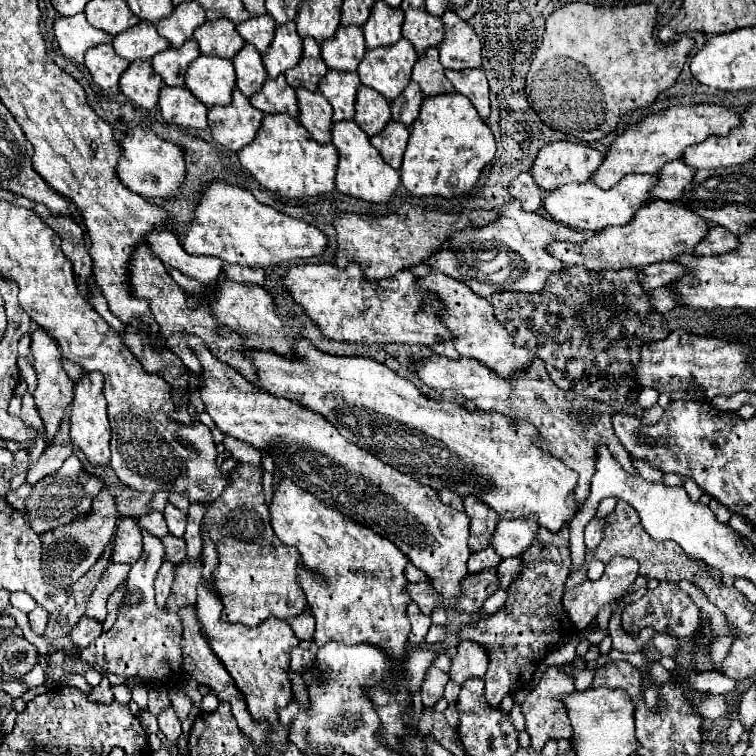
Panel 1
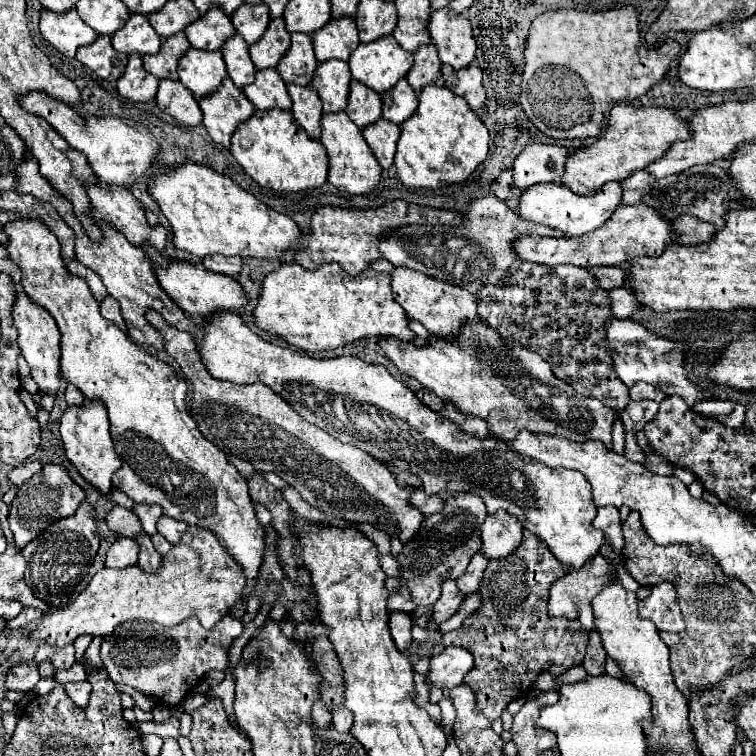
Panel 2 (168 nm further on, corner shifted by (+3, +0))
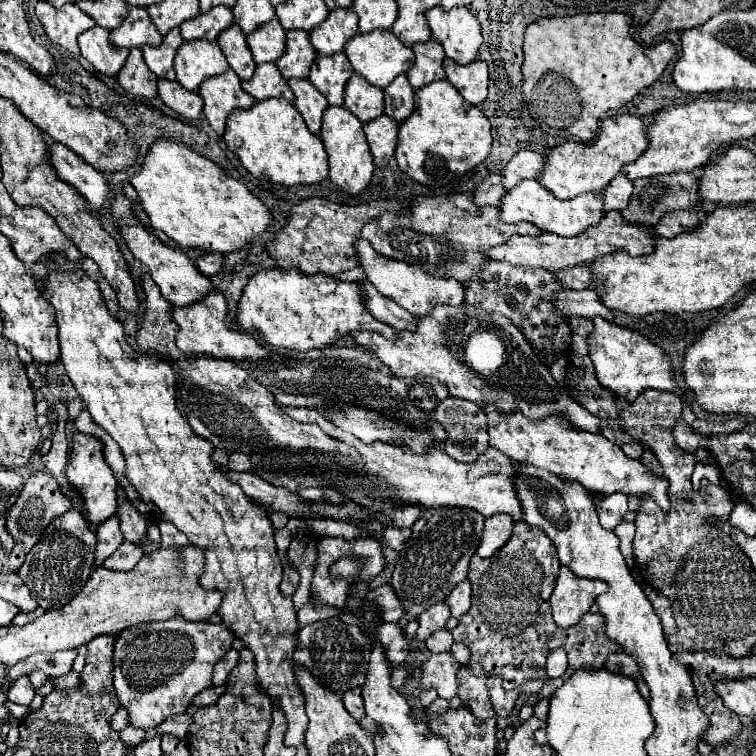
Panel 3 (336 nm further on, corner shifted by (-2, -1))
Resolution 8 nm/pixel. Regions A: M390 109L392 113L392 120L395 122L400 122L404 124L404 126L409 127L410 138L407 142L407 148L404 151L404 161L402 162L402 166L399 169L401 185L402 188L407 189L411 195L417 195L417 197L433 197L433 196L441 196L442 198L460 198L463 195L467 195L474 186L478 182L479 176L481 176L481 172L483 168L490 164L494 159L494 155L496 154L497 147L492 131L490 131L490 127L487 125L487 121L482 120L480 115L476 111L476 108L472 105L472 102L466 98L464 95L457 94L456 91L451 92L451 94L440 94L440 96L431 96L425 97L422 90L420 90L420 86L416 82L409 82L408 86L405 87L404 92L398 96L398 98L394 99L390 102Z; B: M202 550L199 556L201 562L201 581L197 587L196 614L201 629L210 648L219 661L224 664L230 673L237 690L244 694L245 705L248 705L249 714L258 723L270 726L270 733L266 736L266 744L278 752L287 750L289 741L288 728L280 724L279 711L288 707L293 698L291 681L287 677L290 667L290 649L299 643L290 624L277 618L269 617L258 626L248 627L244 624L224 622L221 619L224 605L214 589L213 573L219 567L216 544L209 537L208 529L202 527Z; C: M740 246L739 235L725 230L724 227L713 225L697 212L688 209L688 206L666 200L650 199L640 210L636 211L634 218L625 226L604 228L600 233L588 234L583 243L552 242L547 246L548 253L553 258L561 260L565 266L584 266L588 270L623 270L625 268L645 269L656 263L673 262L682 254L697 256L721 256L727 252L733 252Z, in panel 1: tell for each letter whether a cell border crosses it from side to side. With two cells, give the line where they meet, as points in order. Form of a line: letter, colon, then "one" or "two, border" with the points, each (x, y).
A: two, border (424, 96), (419, 113), (410, 127)
B: one
C: two, border (712, 224), (703, 240), (694, 249), (695, 254)

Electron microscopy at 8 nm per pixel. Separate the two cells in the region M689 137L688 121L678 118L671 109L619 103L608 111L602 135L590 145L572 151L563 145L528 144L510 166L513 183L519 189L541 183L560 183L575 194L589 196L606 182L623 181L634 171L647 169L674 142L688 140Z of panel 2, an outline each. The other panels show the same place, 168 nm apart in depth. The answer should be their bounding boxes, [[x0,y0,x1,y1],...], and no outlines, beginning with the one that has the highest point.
[[560,103,689,196],[510,144,570,189]]

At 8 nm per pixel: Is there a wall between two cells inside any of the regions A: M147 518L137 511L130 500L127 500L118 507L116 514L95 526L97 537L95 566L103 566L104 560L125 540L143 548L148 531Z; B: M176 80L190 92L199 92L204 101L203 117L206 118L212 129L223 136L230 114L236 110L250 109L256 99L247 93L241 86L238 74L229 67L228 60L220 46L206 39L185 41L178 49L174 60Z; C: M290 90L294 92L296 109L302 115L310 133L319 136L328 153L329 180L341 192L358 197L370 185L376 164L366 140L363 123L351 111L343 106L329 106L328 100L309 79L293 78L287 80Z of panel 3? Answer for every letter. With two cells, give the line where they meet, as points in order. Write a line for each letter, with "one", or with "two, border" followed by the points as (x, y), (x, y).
A: two, border (116, 513), (119, 519), (121, 535), (125, 539)
B: two, border (229, 69), (218, 75), (209, 76), (198, 87), (199, 91)
C: two, border (329, 106), (321, 118), (319, 135)

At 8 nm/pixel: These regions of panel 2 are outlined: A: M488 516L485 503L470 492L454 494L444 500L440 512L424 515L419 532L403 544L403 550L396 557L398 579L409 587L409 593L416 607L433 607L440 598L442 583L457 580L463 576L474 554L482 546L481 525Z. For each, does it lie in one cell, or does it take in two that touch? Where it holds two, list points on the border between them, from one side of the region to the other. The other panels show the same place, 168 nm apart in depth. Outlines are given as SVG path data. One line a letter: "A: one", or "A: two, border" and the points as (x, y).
A: one

